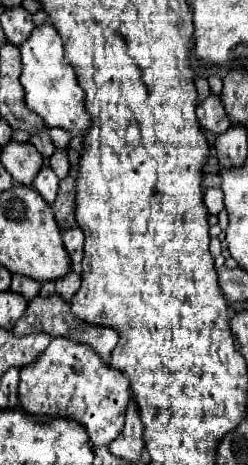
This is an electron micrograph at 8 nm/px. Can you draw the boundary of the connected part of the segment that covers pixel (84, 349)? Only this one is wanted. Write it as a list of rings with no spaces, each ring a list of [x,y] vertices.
[[[53,339],[35,363],[21,369],[21,409],[29,415],[59,415],[65,419],[79,419],[95,447],[109,445],[115,437],[119,437],[129,399],[131,389],[127,377],[105,365],[91,347],[71,339]]]

